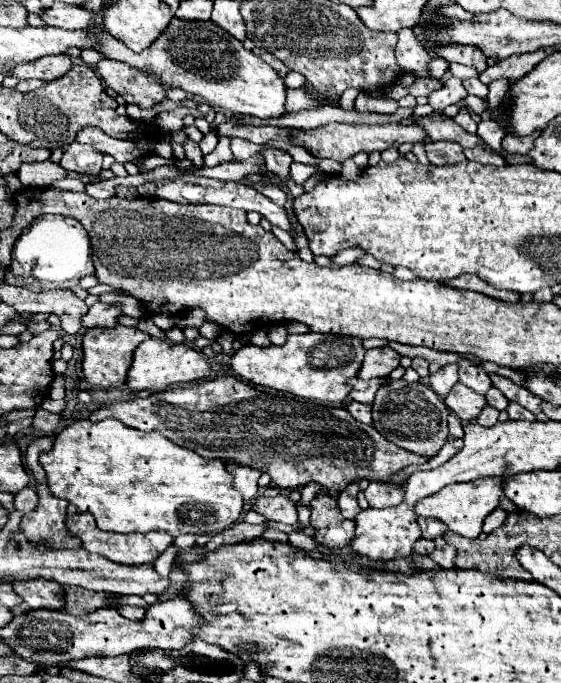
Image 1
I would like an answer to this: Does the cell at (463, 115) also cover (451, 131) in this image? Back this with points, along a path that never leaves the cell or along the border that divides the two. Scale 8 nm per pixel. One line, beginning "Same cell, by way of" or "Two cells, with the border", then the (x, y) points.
Two cells, with the border (453, 118), (454, 122), (456, 124), (459, 124), (466, 132), (469, 132), (470, 134), (477, 134)

